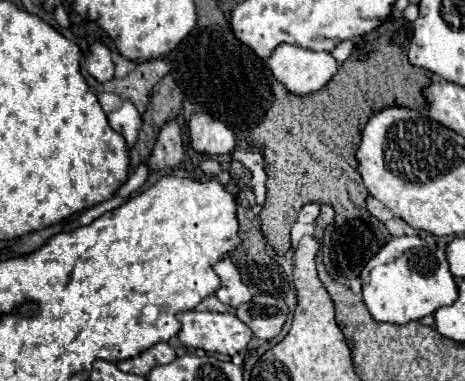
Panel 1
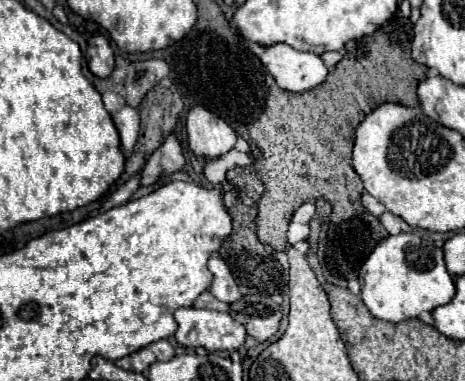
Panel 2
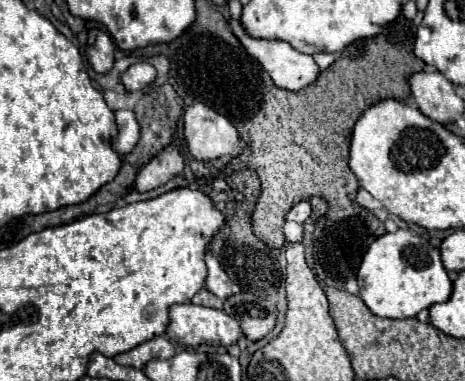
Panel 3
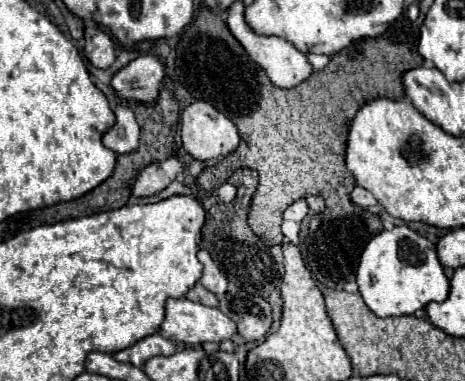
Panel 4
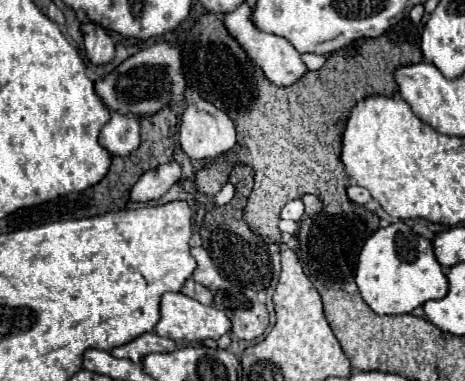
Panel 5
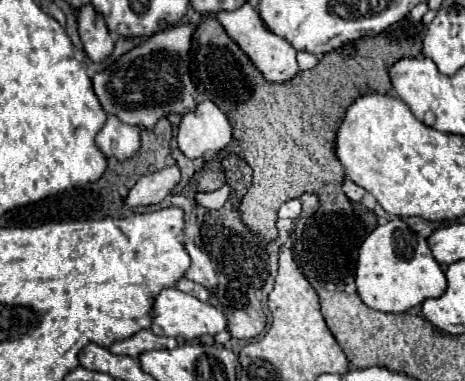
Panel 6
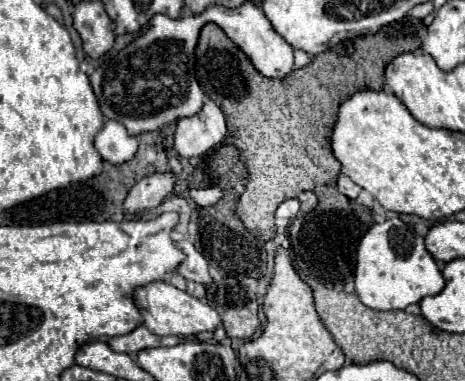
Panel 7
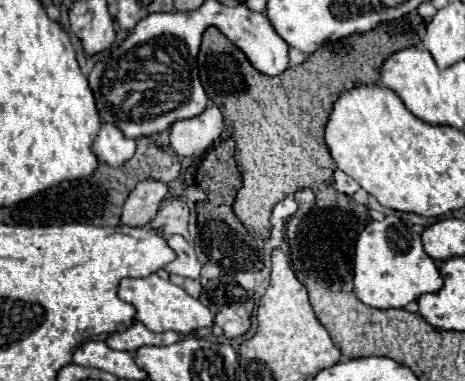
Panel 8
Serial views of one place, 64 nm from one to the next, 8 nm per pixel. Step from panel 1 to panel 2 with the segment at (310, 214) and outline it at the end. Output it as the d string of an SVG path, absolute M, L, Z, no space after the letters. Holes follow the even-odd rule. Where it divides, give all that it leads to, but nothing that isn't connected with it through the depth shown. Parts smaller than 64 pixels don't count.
M308 202L306 206L300 206L296 212L294 212L294 218L292 218L292 222L302 222L302 224L308 224L310 220L312 220L312 216L314 216L314 204L312 202Z

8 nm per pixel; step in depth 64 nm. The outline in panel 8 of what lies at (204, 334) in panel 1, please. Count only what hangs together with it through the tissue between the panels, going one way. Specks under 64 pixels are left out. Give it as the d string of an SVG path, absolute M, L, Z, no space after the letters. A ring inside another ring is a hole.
M152 274L140 280L122 280L118 296L130 302L136 308L136 320L142 322L152 332L178 332L178 334L192 334L198 328L210 328L214 324L214 316L210 308L200 304L200 300L186 294L180 286L174 286L170 280Z

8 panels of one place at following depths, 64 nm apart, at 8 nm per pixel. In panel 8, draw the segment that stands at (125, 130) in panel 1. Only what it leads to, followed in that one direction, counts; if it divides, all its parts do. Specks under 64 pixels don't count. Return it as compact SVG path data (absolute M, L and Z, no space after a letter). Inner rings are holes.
M102 124L92 150L100 162L106 162L110 166L122 166L134 156L136 140L126 138L120 128L116 128L116 124Z

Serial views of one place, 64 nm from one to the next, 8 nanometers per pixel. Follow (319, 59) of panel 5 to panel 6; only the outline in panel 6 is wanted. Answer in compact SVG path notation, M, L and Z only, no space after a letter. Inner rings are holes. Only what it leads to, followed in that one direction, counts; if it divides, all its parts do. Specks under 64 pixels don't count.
M298 52L298 66L302 70L312 70L318 64L318 56L310 54L310 52Z

